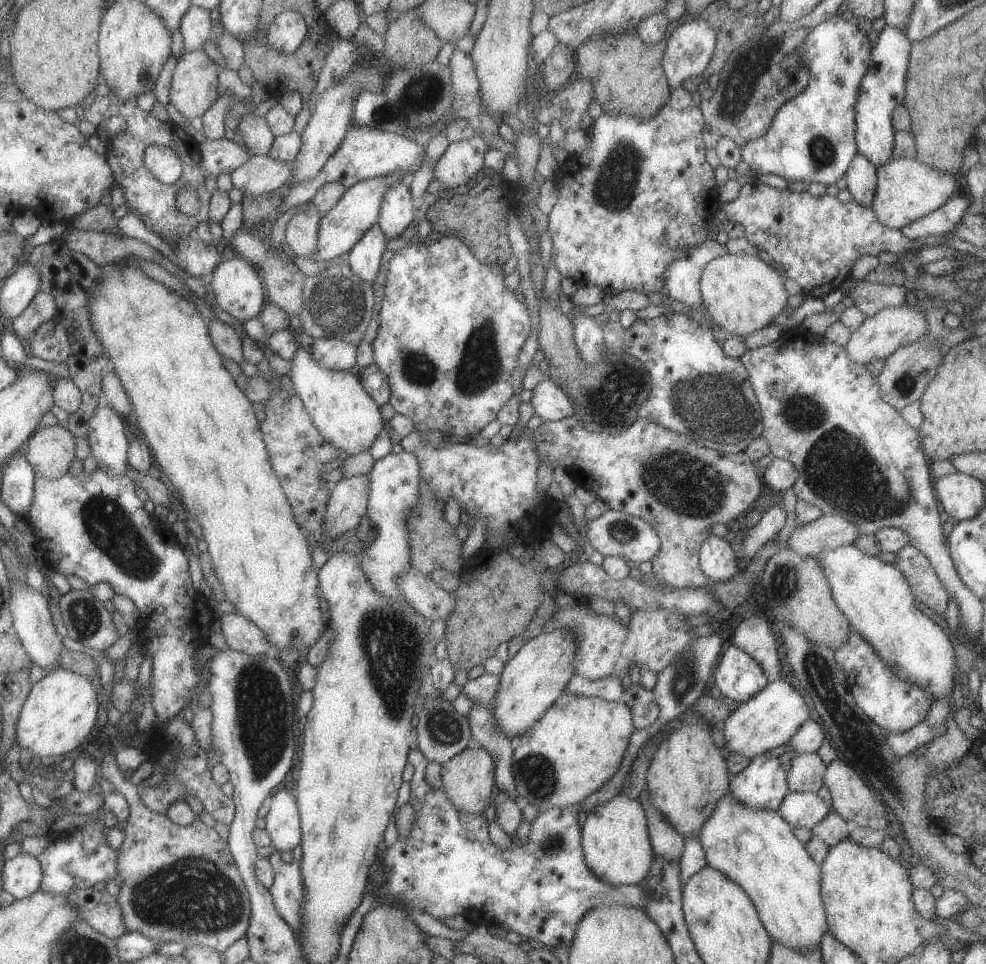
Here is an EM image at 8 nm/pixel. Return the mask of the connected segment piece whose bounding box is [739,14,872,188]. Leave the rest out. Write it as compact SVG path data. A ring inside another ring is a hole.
M836 14L811 30L798 48L798 54L802 54L800 58L806 60L806 66L810 68L809 85L796 98L792 97L792 100L778 108L772 126L766 134L739 147L742 160L758 175L775 174L790 182L806 184L820 182L827 188L846 174L850 162L858 153L855 139L855 106L860 83L872 60L872 44L868 40L867 32L857 25L857 20L846 20L842 14Z

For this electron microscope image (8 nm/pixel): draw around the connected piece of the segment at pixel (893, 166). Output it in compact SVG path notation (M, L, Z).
M893 158L877 168L876 198L871 207L884 226L901 229L946 204L956 191L956 179L952 174L917 159Z

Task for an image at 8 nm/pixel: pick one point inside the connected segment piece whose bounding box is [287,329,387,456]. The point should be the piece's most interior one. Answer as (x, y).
(347, 416)

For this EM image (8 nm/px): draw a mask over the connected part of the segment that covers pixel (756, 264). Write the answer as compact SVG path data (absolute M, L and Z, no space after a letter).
M725 254L713 258L702 271L700 277L701 295L707 310L707 316L714 324L725 330L728 336L738 335L742 338L750 336L756 330L773 325L775 319L786 310L789 294L786 292L784 280L775 268L760 259L759 256Z

